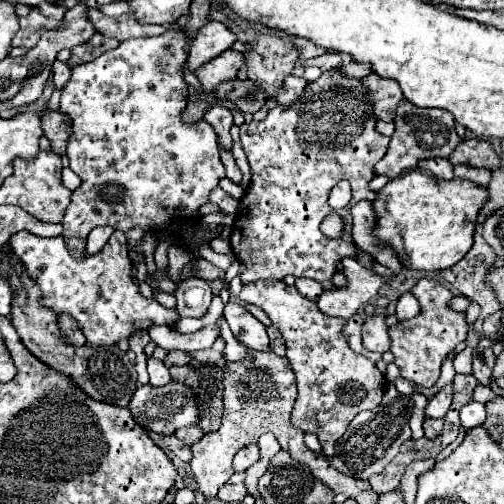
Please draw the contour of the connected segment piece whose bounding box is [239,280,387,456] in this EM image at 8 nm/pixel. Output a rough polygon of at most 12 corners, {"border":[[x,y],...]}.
{"border":[[283,280],[243,284],[297,378],[291,422],[325,456],[385,394],[343,328]]}

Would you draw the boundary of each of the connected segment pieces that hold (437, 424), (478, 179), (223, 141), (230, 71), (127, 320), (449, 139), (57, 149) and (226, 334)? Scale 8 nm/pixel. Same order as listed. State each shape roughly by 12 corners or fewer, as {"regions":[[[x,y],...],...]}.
{"regions":[[[425,418],[427,438],[435,438],[443,430],[441,418]],[[465,164],[455,166],[457,178],[487,186],[491,172]],[[213,106],[205,120],[219,136],[219,148],[231,150],[233,116]],[[225,50],[197,68],[205,92],[233,80],[241,52]],[[123,232],[81,262],[61,236],[7,246],[71,314],[87,344],[111,346],[133,320],[173,324],[177,310],[143,298]],[[401,100],[375,172],[397,178],[419,160],[449,156],[451,112]],[[59,112],[43,116],[43,130],[51,150],[67,150],[69,122]],[[219,320],[221,336],[225,338],[227,362],[251,360],[251,352],[231,336],[227,322]]]}

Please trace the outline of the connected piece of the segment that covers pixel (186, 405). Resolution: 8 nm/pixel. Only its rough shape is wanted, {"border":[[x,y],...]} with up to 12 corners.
{"border":[[183,382],[135,392],[129,410],[157,434],[199,424],[197,394]]}

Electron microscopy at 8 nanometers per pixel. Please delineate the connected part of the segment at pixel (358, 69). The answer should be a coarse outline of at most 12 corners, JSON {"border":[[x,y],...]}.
{"border":[[351,62],[341,66],[339,72],[343,76],[363,78],[371,74],[369,64]]}

